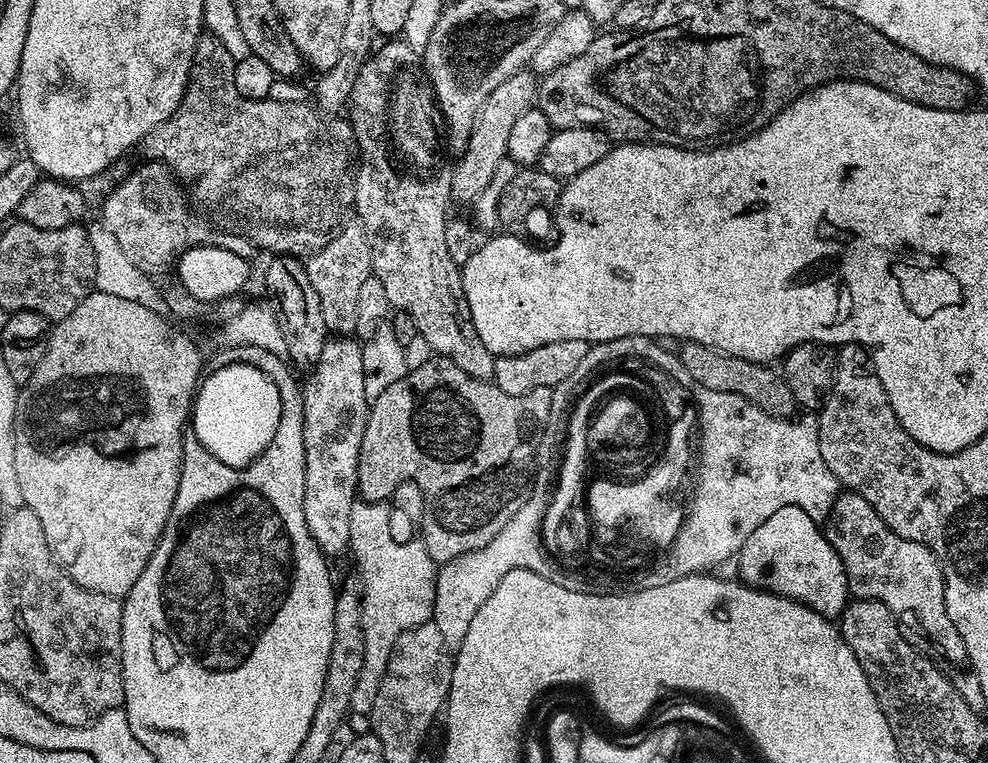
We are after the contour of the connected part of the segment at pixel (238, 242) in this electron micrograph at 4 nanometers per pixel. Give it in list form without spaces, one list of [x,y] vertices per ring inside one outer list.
[[[149,159],[148,164],[140,164],[104,200],[102,223],[118,238],[122,254],[138,266],[138,270],[149,274],[164,272],[177,263],[180,256],[192,247],[209,244],[230,250],[249,262],[258,255],[256,245],[251,244],[233,232],[217,228],[194,207],[189,193],[184,192],[181,181],[167,164]]]

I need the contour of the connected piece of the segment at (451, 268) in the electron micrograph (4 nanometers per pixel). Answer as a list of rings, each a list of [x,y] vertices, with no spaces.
[[[392,38],[381,43],[369,55],[362,70],[358,70],[358,78],[354,78],[354,90],[346,105],[346,119],[354,130],[358,149],[358,167],[354,172],[352,190],[354,212],[360,215],[357,216],[358,223],[364,228],[368,239],[372,255],[372,275],[378,278],[378,282],[382,282],[386,298],[390,298],[393,309],[406,312],[410,314],[410,318],[414,318],[418,335],[426,338],[437,357],[454,362],[454,366],[458,366],[458,370],[466,370],[470,378],[491,381],[496,357],[490,350],[486,350],[486,346],[482,346],[482,338],[478,338],[478,330],[474,330],[470,306],[464,297],[461,265],[456,264],[454,258],[450,258],[450,250],[446,250],[446,226],[450,219],[448,204],[452,200],[451,179],[444,175],[436,176],[433,180],[403,180],[388,157],[390,97],[394,92],[392,79],[399,74],[400,68],[414,63],[415,60],[417,63],[418,54],[404,39]]]

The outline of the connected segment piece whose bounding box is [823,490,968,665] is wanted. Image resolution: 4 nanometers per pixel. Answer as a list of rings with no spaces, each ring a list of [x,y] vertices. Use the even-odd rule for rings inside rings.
[[[851,490],[841,491],[832,504],[826,523],[823,525],[824,536],[840,555],[842,566],[846,570],[848,590],[853,597],[862,600],[877,600],[891,609],[901,629],[905,633],[921,632],[946,659],[952,664],[964,664],[968,659],[966,646],[962,642],[962,634],[950,622],[950,614],[946,614],[946,598],[944,597],[944,572],[931,548],[922,546],[922,542],[914,542],[910,538],[902,538],[882,522],[882,518],[858,493]]]

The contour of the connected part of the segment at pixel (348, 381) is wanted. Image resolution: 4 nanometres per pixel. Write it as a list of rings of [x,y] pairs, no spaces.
[[[330,338],[322,346],[322,354],[318,358],[316,365],[307,373],[308,381],[302,384],[302,395],[304,398],[304,429],[302,430],[302,442],[304,443],[304,513],[306,514],[306,524],[314,538],[316,545],[324,551],[325,556],[335,558],[339,552],[347,553],[350,542],[350,509],[354,507],[354,502],[358,498],[360,488],[360,475],[358,466],[360,465],[360,447],[362,438],[366,430],[368,421],[368,410],[370,402],[366,398],[366,378],[362,374],[362,344],[356,338]]]

